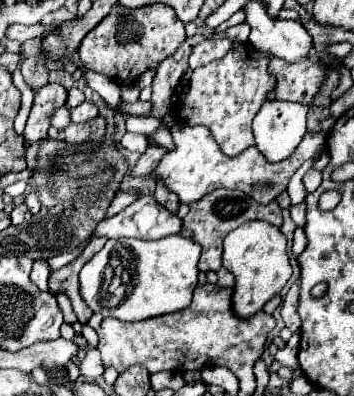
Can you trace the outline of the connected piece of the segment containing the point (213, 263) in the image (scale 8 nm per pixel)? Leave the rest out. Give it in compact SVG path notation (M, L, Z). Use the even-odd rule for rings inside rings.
M226 189L212 191L210 195L204 195L198 203L190 203L188 215L182 219L182 231L190 231L192 241L202 245L202 255L198 261L200 271L204 271L204 273L218 271L218 267L222 267L222 241L224 241L224 237L230 231L234 231L238 225L252 221L252 219L262 219L262 221L268 221L272 225L282 225L282 209L280 209L278 201L270 201L268 205L260 205L242 191L226 191Z

